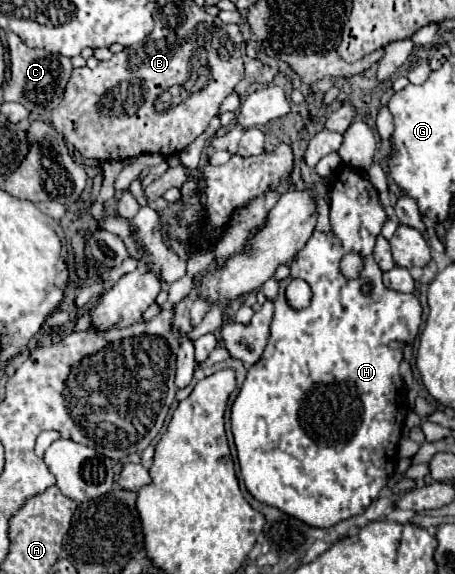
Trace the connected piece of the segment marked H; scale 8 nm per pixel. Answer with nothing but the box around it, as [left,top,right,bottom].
[232,163,422,527]

